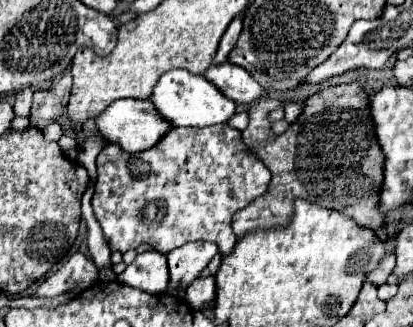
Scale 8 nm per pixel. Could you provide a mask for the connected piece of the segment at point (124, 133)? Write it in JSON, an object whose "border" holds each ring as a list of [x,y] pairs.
{"border":[[[117,100],[109,108],[105,108],[105,112],[97,118],[97,128],[103,134],[103,138],[135,154],[153,148],[173,126],[165,118],[161,118],[161,114],[149,100]]]}

